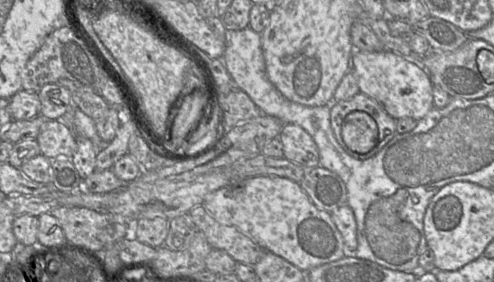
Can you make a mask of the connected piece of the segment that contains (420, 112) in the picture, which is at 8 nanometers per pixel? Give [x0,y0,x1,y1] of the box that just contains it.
[351,50,434,120]

